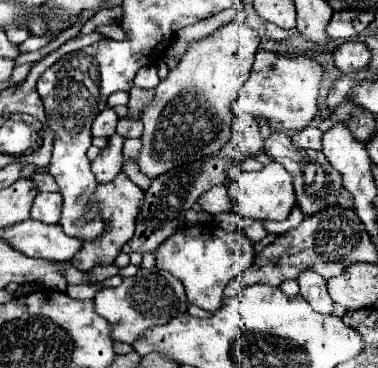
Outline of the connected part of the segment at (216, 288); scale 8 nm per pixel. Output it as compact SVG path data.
M192 224L178 230L172 238L166 238L156 250L156 268L168 270L176 276L184 288L190 304L196 304L204 310L216 312L222 306L224 286L252 266L254 244L246 240L242 232L228 232L214 224Z

